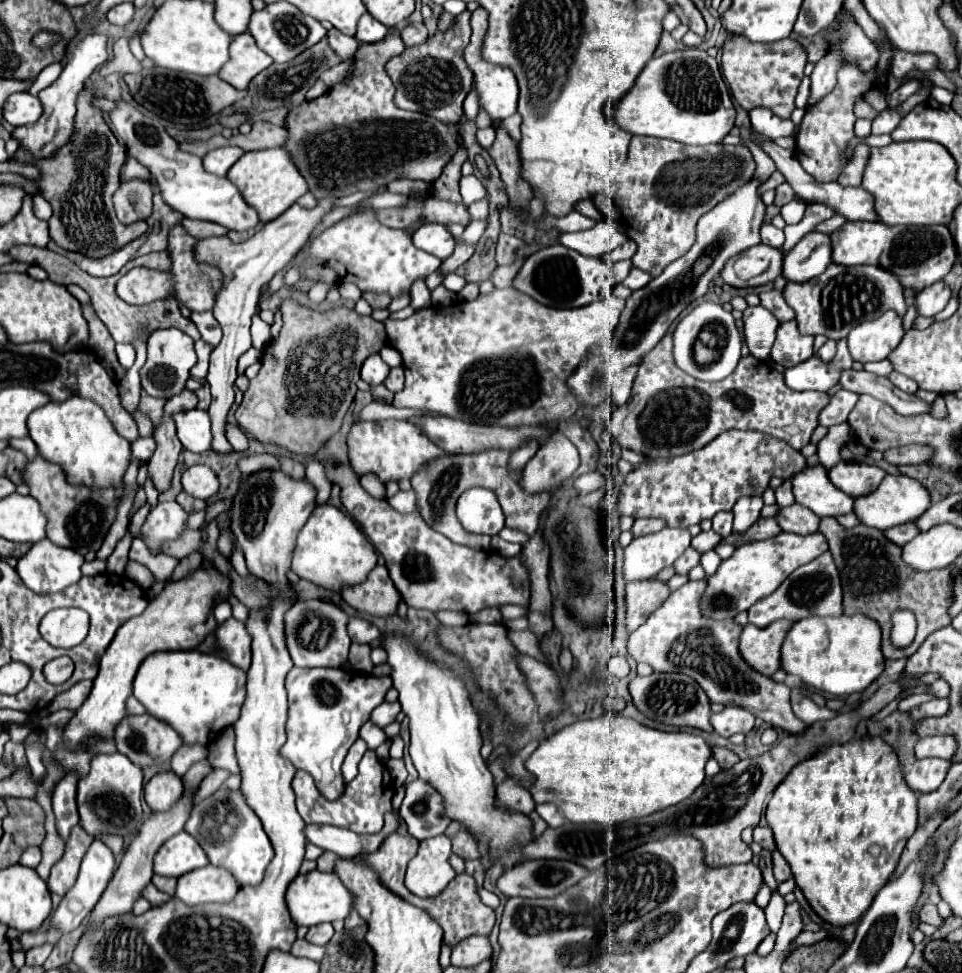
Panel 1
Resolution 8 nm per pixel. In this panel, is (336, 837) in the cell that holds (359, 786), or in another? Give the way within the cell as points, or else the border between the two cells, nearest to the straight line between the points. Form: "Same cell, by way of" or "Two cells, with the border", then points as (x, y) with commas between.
Two cells, with the border (306, 825), (331, 825), (346, 828), (356, 833), (377, 833), (383, 829), (384, 817), (388, 813), (393, 812), (392, 806)

